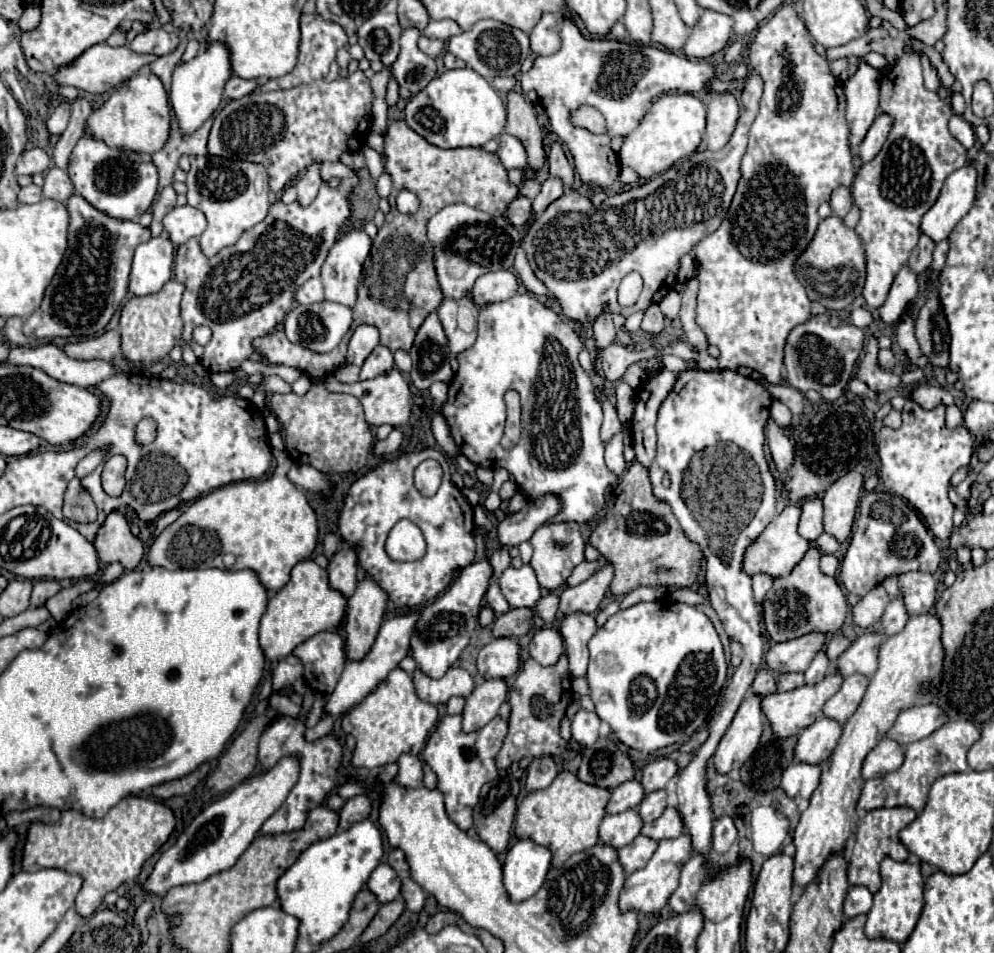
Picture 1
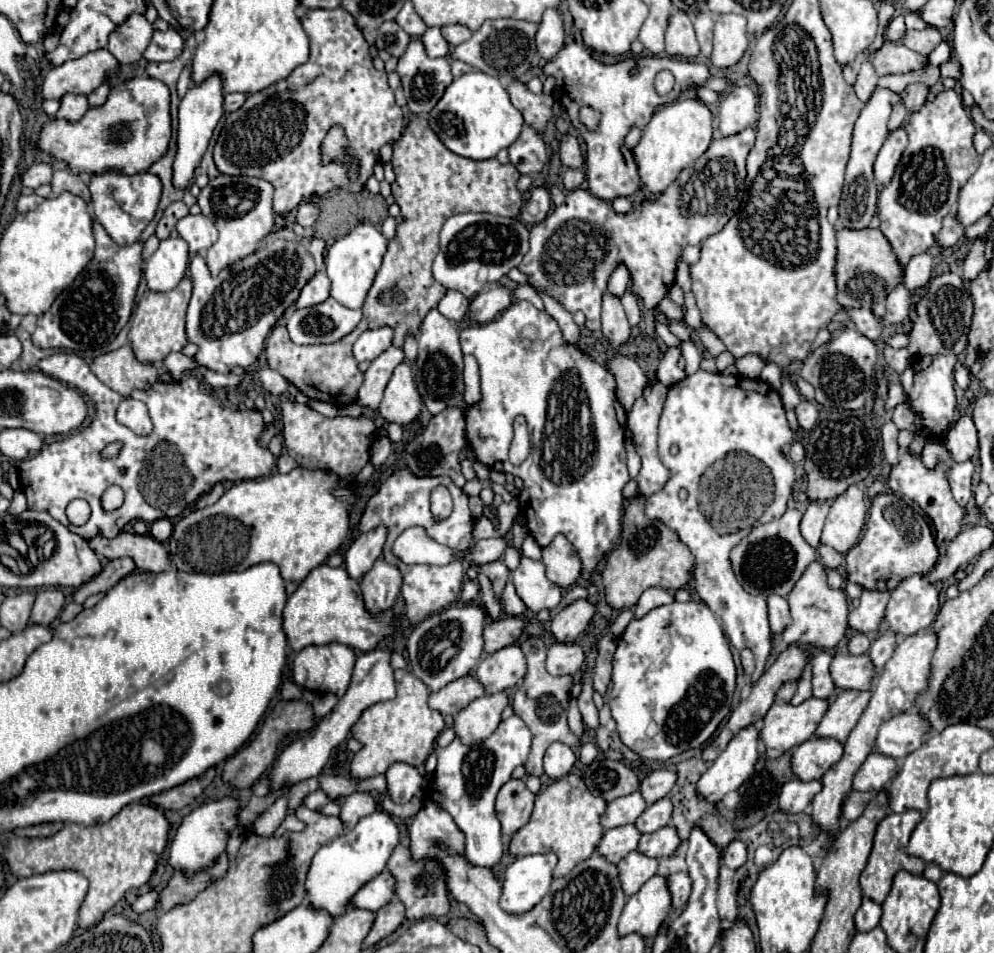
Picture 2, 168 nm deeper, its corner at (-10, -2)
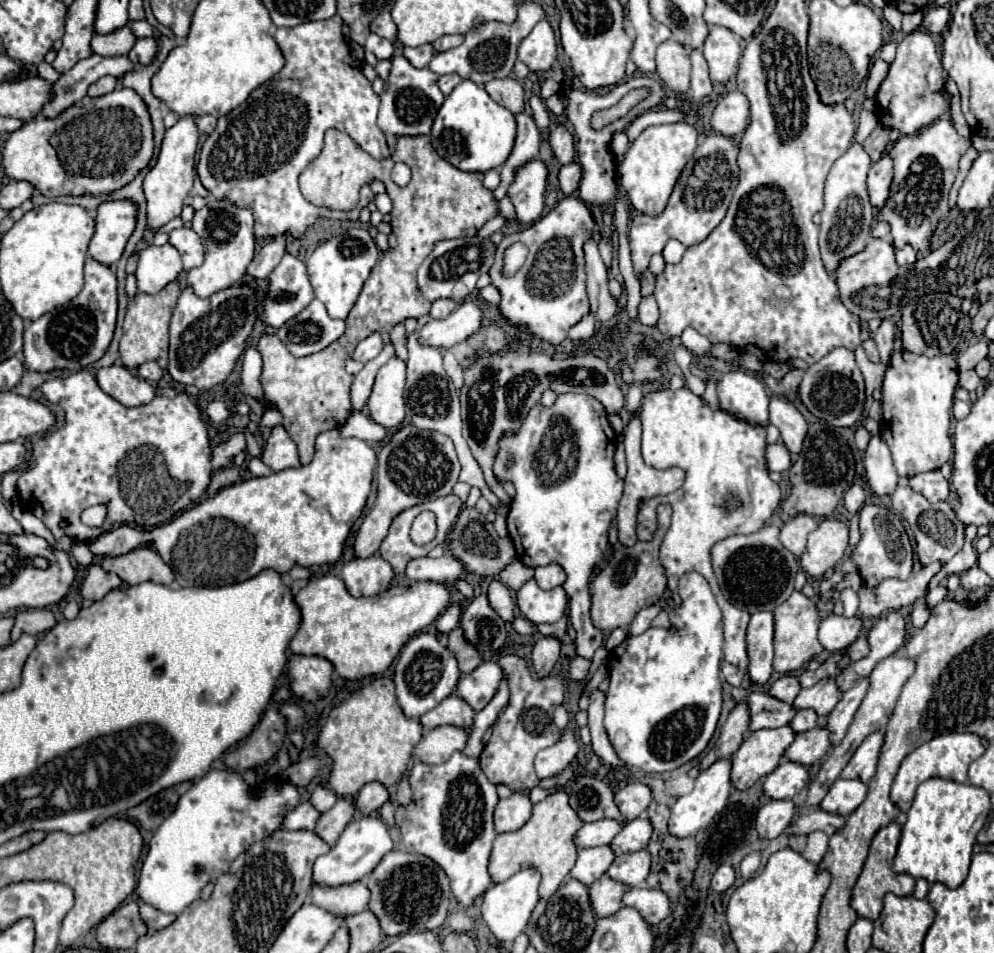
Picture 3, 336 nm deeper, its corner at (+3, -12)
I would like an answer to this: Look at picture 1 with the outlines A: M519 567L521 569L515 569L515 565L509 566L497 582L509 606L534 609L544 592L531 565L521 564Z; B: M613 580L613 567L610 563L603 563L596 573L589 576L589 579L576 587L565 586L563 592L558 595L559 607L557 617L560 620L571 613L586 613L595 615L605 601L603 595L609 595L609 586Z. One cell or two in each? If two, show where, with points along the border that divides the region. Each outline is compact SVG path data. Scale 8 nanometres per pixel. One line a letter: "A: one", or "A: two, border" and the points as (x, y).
A: one
B: one

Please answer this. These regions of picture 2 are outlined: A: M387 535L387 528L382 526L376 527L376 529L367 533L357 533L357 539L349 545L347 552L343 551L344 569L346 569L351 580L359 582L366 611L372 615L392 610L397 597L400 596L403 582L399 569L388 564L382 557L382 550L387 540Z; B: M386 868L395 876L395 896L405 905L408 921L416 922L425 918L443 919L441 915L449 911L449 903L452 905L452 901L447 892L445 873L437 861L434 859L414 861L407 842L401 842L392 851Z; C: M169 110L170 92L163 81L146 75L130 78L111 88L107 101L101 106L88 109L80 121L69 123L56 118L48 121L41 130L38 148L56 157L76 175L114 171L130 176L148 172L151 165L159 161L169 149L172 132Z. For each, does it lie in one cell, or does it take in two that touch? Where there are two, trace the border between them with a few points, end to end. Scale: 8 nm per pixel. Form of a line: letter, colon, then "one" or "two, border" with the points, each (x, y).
A: two, border (381, 557), (362, 576), (360, 582)
B: one
C: one

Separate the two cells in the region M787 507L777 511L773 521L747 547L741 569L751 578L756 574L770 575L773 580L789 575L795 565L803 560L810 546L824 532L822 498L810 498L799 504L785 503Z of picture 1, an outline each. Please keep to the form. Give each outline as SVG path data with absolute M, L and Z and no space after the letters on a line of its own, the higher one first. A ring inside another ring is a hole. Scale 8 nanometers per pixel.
M810 498L799 503L801 518L799 518L797 532L810 545L815 543L824 532L823 529L823 504L822 498Z
M785 503L787 507L777 511L773 521L765 530L757 536L757 539L747 547L741 569L751 578L756 574L770 575L773 580L781 576L789 575L795 565L803 560L810 548L810 543L797 532L799 518L801 518L801 509L799 504Z

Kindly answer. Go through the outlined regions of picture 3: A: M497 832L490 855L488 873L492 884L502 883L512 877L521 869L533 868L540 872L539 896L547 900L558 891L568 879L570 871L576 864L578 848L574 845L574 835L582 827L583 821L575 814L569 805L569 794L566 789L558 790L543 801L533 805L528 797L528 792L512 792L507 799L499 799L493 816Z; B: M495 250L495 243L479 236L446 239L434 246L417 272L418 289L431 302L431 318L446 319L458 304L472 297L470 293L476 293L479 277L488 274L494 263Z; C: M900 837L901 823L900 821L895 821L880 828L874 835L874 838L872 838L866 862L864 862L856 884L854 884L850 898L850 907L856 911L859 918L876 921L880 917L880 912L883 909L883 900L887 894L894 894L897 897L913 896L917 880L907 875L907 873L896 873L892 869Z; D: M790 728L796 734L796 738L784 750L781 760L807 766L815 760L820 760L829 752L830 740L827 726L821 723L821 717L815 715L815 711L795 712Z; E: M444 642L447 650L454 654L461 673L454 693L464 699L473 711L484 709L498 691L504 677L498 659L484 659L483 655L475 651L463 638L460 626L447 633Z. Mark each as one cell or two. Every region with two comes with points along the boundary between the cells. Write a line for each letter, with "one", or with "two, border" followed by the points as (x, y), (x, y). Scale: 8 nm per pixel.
A: two, border (533, 805), (531, 815), (524, 824), (516, 830), (497, 834)
B: two, border (431, 302), (436, 298), (449, 297), (459, 303)
C: one
D: two, border (820, 723), (810, 730), (804, 730), (796, 734)
E: two, border (484, 659), (472, 670), (461, 676)

